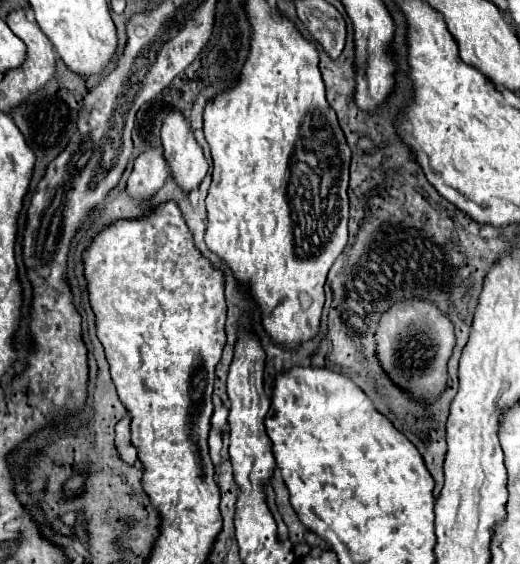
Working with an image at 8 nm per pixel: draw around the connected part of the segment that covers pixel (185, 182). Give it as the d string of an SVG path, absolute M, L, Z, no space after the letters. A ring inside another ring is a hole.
M172 109L164 119L162 147L176 183L184 191L196 189L208 171L208 163L190 129L190 121L178 109Z

